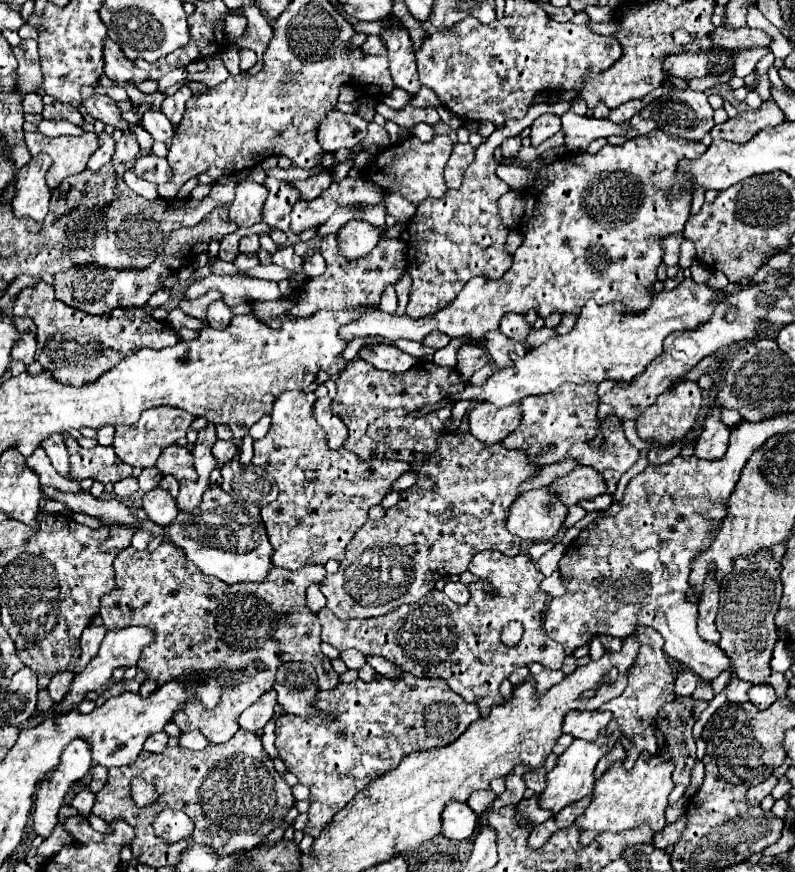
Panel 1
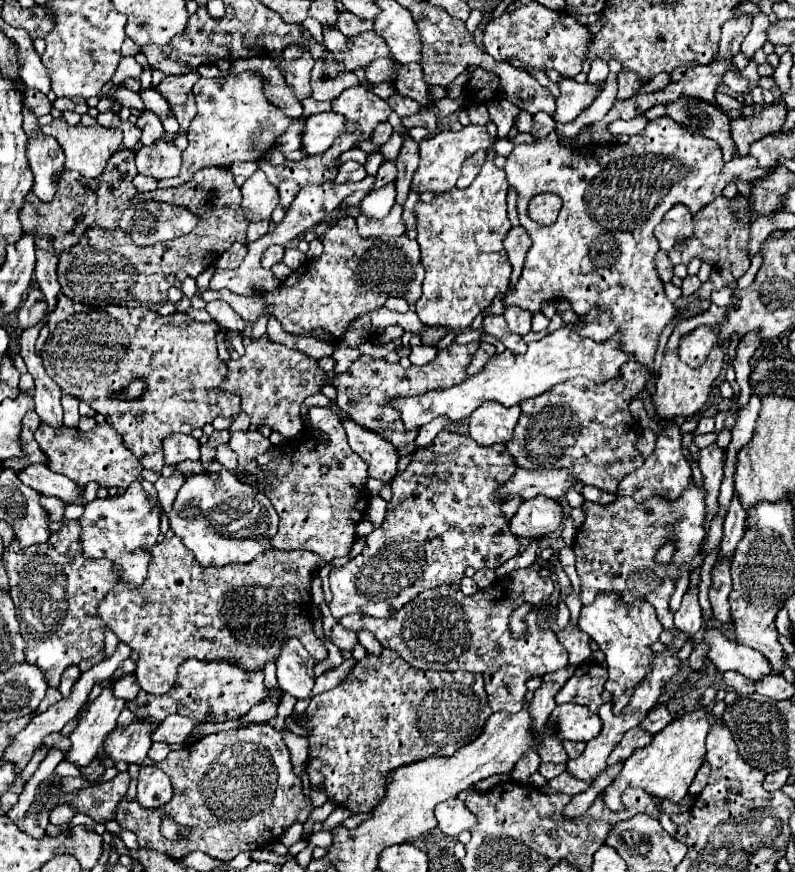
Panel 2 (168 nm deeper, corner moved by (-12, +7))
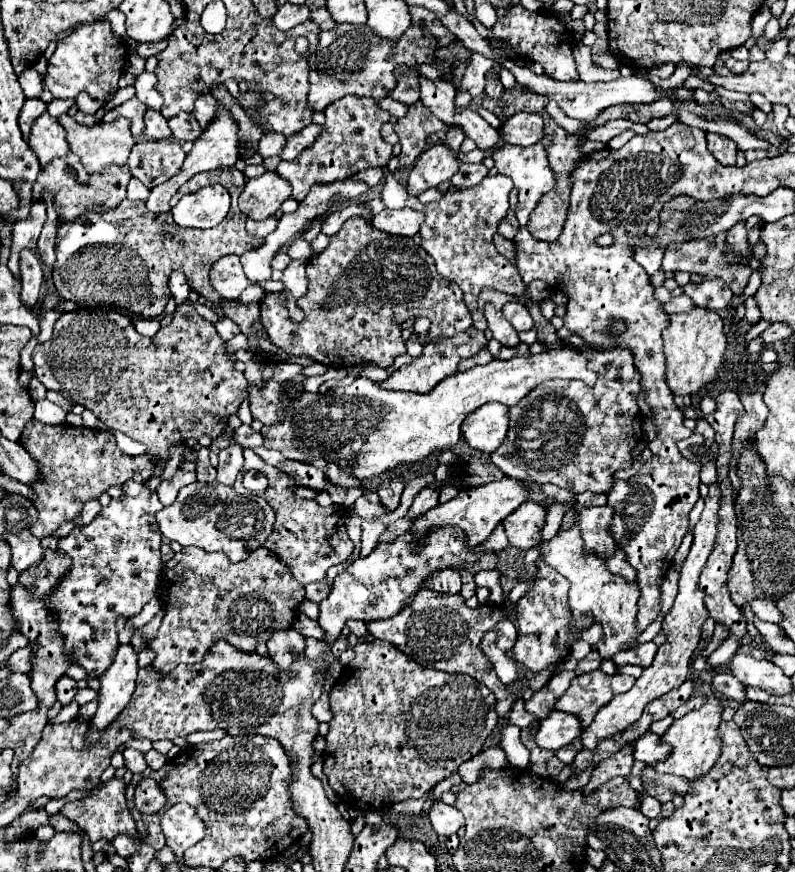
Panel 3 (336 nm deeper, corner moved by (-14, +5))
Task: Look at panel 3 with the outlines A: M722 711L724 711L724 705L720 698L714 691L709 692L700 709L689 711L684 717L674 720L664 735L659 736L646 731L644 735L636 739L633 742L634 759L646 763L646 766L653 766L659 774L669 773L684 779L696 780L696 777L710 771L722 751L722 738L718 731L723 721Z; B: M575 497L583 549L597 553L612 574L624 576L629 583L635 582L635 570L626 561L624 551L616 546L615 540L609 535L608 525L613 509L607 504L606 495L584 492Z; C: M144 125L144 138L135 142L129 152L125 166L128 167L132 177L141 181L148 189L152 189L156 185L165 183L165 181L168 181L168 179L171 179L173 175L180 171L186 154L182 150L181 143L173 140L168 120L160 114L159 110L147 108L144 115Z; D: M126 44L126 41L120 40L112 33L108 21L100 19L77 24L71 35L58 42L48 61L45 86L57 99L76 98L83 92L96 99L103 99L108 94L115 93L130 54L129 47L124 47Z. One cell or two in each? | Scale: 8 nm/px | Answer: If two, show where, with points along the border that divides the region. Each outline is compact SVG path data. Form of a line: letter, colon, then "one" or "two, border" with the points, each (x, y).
A: two, border (662, 736), (671, 747), (671, 752), (664, 760), (653, 766)
B: two, border (607, 504), (586, 505), (578, 509)
C: two, border (143, 138), (168, 138), (172, 140)
D: one

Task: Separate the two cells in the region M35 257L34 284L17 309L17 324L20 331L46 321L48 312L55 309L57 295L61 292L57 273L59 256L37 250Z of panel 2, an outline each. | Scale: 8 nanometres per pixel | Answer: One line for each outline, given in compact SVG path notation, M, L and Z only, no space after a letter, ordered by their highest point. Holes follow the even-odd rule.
M37 250L35 251L35 257L36 263L33 273L33 283L44 293L48 311L51 311L55 309L57 295L61 292L57 273L59 256Z
M36 285L29 288L29 293L17 309L17 324L20 331L33 328L35 325L47 320L48 306L42 290Z

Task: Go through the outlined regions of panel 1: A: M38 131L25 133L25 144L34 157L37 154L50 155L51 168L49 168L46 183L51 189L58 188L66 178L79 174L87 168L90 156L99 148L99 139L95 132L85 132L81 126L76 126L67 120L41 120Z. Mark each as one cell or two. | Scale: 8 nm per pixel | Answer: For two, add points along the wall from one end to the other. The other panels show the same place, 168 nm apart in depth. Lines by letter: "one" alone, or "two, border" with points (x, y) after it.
A: two, border (37, 131), (49, 136), (79, 135), (84, 132)

